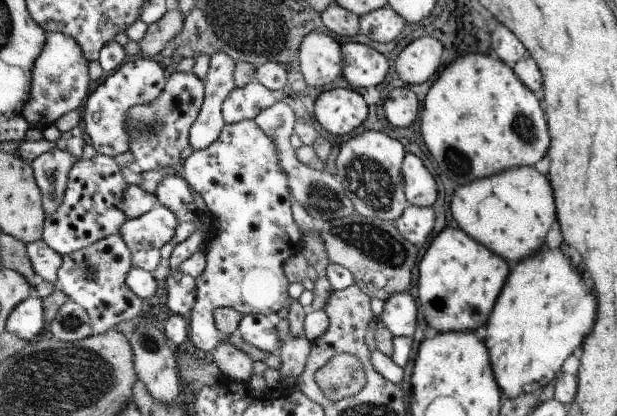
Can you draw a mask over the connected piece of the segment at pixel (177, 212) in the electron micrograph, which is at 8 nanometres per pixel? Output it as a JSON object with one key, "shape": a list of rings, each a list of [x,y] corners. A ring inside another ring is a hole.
{"shape":[[[170,173],[159,182],[155,191],[159,206],[166,206],[177,217],[175,236],[161,247],[160,265],[153,271],[156,280],[165,281],[169,276],[170,258],[174,248],[185,242],[197,228],[198,208],[192,197],[192,188],[180,173]]]}

